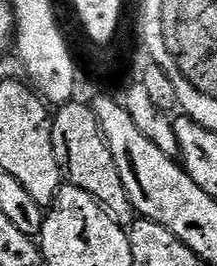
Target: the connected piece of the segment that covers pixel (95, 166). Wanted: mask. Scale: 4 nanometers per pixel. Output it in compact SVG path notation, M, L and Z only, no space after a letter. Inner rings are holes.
M74 99L57 106L52 117L52 151L56 151L56 163L60 163L63 178L69 184L80 187L80 191L88 191L118 225L134 224L136 214L132 199L128 199L128 191L124 191L120 171L116 171L116 159L112 159L112 151L106 146L102 128L89 104L81 105Z

